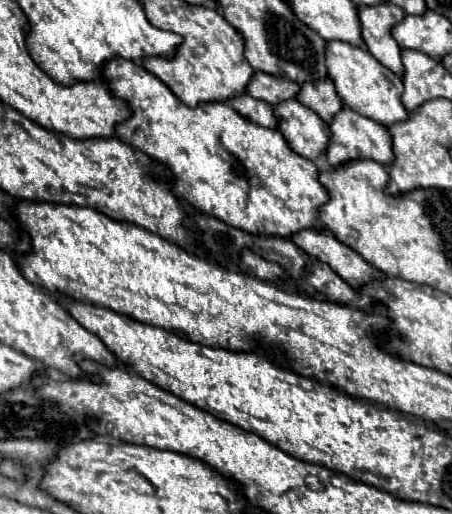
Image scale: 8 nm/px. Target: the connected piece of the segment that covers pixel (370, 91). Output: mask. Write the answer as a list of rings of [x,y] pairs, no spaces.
[[[329,40],[325,44],[327,44],[325,48],[327,74],[333,80],[335,90],[345,106],[349,106],[361,116],[377,120],[383,126],[393,124],[397,120],[405,120],[407,110],[401,104],[401,78],[397,74],[379,64],[365,48],[341,40]]]

